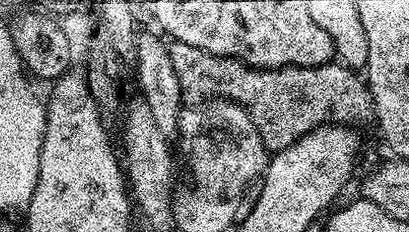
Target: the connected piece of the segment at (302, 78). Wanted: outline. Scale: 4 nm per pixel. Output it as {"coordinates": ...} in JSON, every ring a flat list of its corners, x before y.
{"coordinates":[[172,41,168,45,183,100,212,103,217,99,243,105,258,127,264,146,279,151,293,145,302,135,329,123,356,123,373,116,372,94,353,70,329,63,318,67,287,65,281,69,254,69,233,57,210,55,190,43]]}

